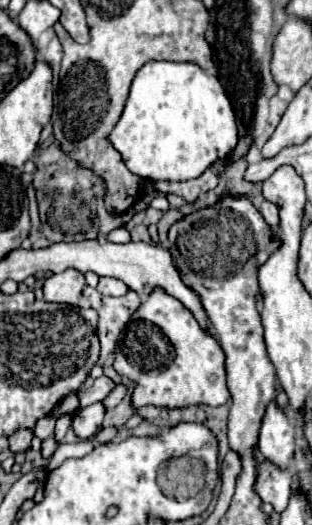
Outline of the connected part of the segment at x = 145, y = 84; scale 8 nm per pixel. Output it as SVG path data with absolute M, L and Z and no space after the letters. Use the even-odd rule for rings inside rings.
M147 62L131 84L125 110L109 134L109 142L121 152L125 166L149 180L191 180L201 176L215 160L225 158L237 146L237 124L229 98L217 76L209 76L189 62Z

